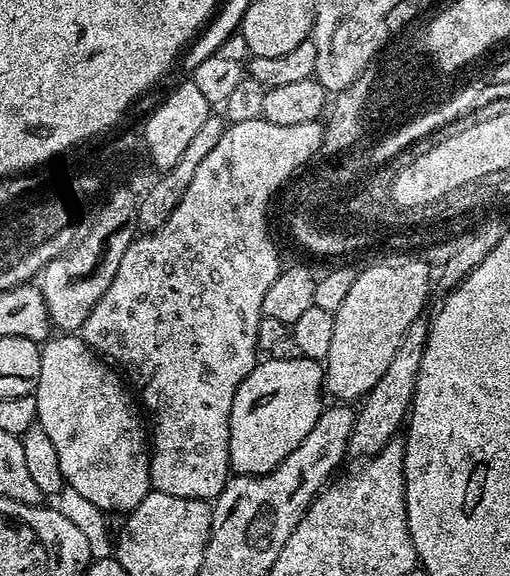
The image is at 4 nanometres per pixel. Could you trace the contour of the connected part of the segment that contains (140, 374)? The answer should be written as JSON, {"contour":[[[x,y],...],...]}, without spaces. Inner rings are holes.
{"contour":[[[264,118],[251,122],[229,124],[223,138],[219,138],[219,142],[215,142],[214,148],[207,153],[207,158],[203,158],[203,162],[199,162],[199,167],[195,170],[190,185],[187,186],[187,190],[183,190],[183,198],[179,198],[179,206],[175,206],[175,210],[171,210],[171,218],[167,218],[167,222],[163,222],[163,226],[138,235],[127,246],[126,254],[120,259],[118,270],[111,278],[110,285],[95,302],[91,314],[87,314],[87,322],[81,327],[79,335],[85,345],[120,369],[124,379],[131,385],[140,407],[147,413],[147,420],[151,425],[149,483],[154,492],[175,494],[175,498],[195,498],[212,502],[217,499],[217,495],[221,493],[223,486],[229,481],[231,475],[229,467],[231,406],[235,402],[235,394],[239,390],[239,386],[247,378],[247,374],[251,374],[251,370],[259,363],[257,335],[262,317],[263,297],[267,295],[271,282],[275,282],[275,278],[279,278],[283,267],[281,256],[277,253],[277,244],[273,241],[273,232],[269,229],[269,203],[272,202],[273,195],[277,191],[276,196],[294,179],[292,177],[293,171],[300,164],[307,163],[309,155],[313,151],[316,153],[320,149],[323,142],[321,127],[322,125],[316,120],[303,122],[299,126],[275,126],[275,122],[267,122]]]}

